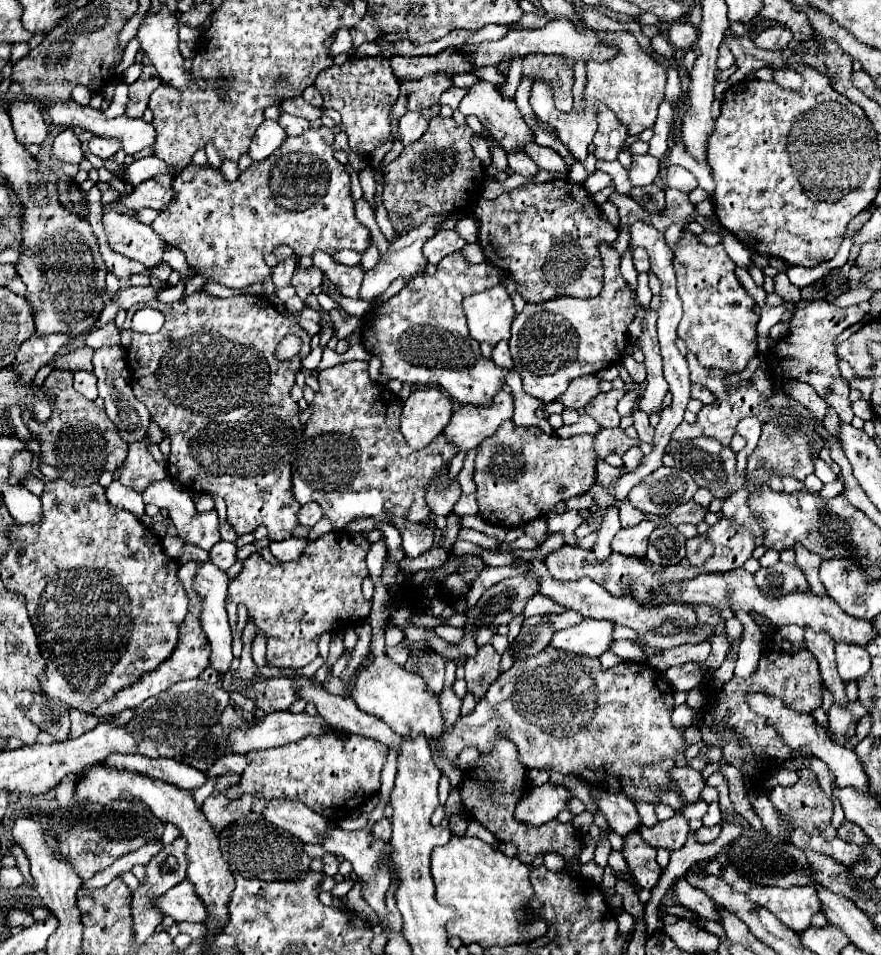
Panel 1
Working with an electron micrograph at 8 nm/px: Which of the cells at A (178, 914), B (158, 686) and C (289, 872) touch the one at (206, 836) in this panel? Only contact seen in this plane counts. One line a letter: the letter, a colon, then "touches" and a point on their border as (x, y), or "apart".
A: touches (200, 897)
B: apart
C: touches (223, 857)

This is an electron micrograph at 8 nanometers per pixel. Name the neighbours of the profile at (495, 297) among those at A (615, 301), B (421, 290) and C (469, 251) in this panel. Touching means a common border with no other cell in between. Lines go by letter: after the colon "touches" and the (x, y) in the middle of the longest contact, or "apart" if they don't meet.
A: touches (510, 328)
B: touches (465, 315)
C: apart

